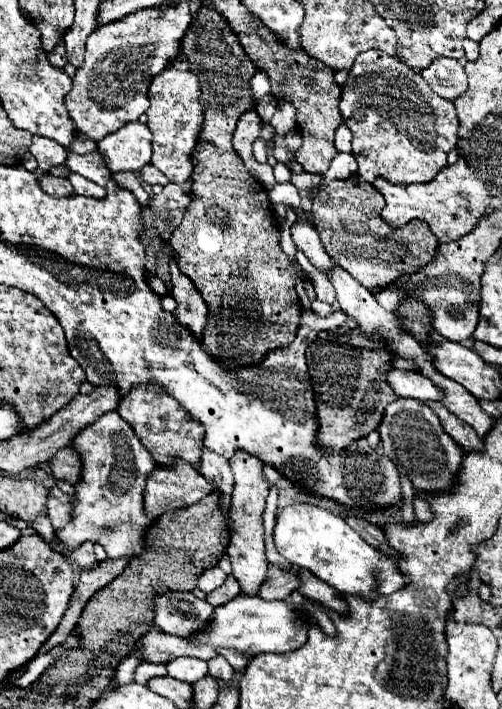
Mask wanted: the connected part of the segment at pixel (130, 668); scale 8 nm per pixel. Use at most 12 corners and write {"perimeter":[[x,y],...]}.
{"perimeter":[[130,653],[116,669],[114,685],[134,681],[138,657]]}

